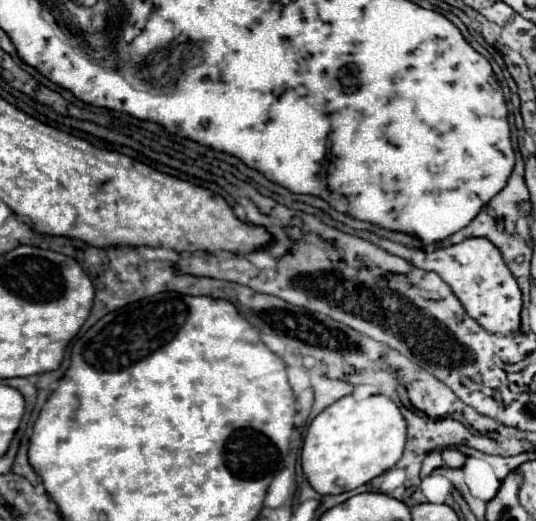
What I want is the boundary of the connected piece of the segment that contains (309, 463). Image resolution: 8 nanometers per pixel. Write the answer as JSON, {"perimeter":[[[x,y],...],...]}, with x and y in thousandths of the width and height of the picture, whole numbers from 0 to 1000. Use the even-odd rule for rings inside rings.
{"perimeter":[[[646,758],[578,812],[563,854],[563,904],[590,946],[631,950],[731,900],[750,877],[754,850],[757,808],[735,770],[716,758],[690,758],[683,766]]]}

